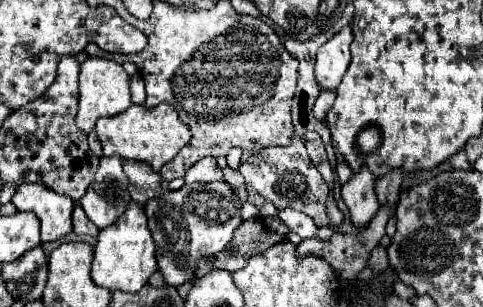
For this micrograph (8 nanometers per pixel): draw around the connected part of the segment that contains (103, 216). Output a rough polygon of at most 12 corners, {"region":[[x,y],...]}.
{"region":[[102,157],[78,201],[104,229],[130,205],[122,157]]}

